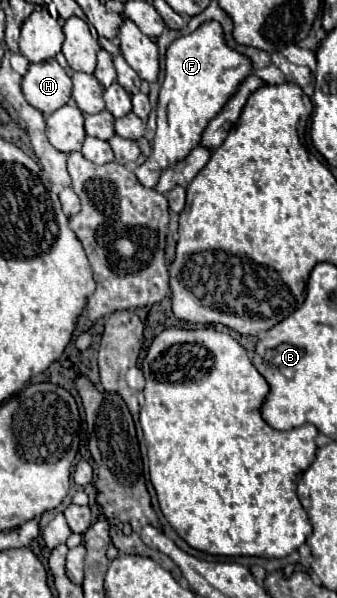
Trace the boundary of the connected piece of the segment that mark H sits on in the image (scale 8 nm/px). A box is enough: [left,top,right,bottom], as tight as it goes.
[21,59,71,115]

